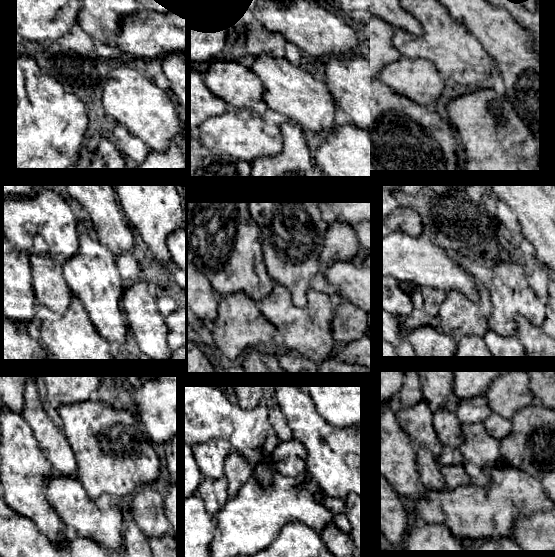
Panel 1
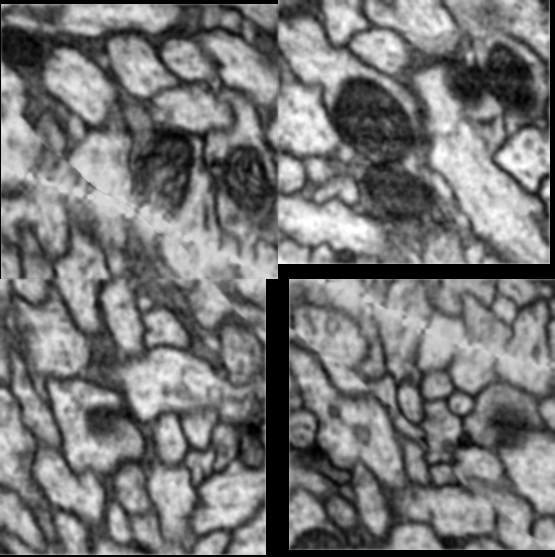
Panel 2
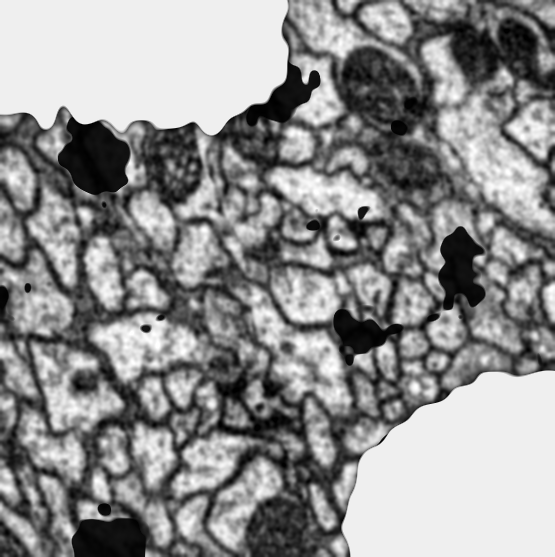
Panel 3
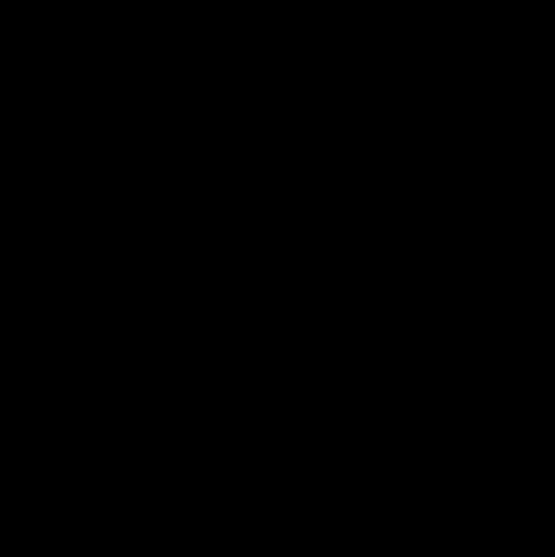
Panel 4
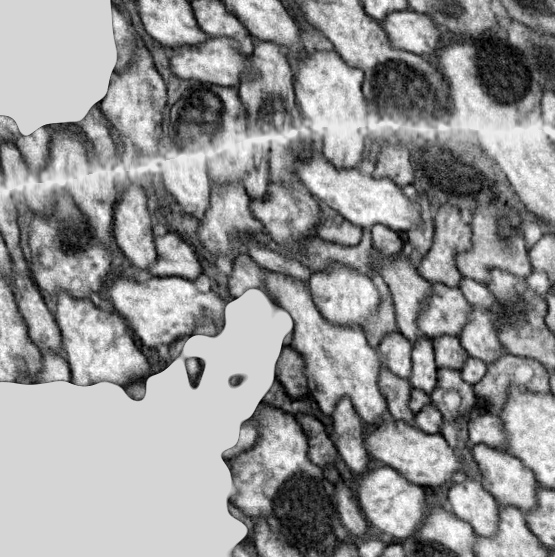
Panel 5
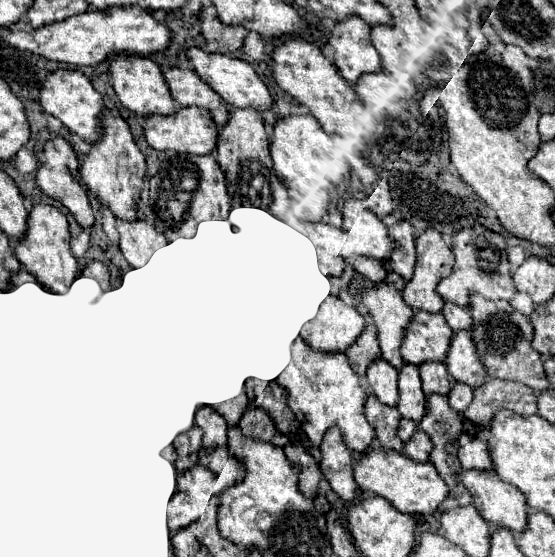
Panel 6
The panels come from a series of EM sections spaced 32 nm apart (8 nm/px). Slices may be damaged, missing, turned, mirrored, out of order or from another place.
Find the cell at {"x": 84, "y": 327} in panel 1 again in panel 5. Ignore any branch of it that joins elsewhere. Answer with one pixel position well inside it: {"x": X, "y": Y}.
{"x": 81, "y": 261}

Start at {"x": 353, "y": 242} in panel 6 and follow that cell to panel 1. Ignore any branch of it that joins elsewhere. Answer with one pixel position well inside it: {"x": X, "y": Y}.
{"x": 408, "y": 259}

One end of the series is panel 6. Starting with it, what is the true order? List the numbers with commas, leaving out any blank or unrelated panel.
6, 5, 3, 2, 1

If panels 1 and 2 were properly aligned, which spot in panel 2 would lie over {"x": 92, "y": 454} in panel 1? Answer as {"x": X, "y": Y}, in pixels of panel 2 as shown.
{"x": 79, "y": 432}

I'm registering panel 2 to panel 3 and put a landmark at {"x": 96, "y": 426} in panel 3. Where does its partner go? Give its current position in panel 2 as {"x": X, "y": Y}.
{"x": 112, "y": 462}

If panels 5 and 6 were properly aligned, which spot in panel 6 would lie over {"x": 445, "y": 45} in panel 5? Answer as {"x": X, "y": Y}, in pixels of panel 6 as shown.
{"x": 428, "y": 94}

